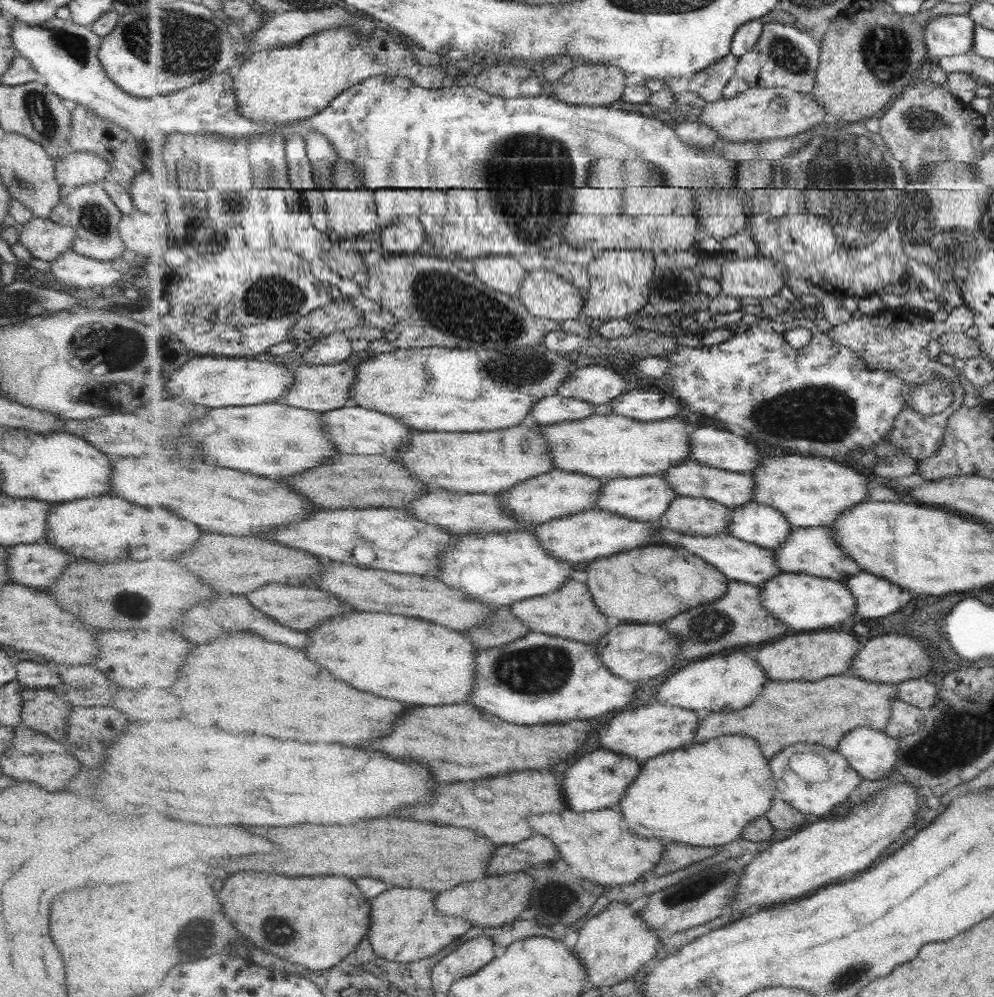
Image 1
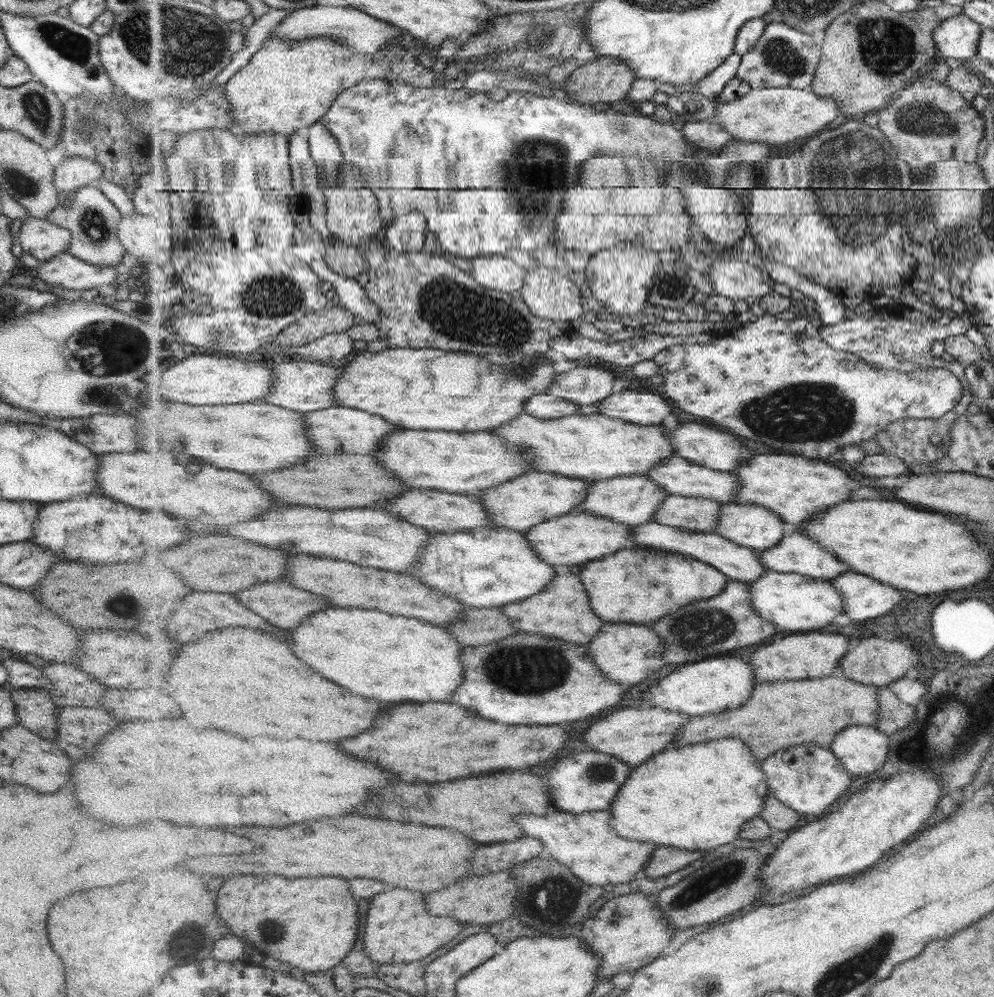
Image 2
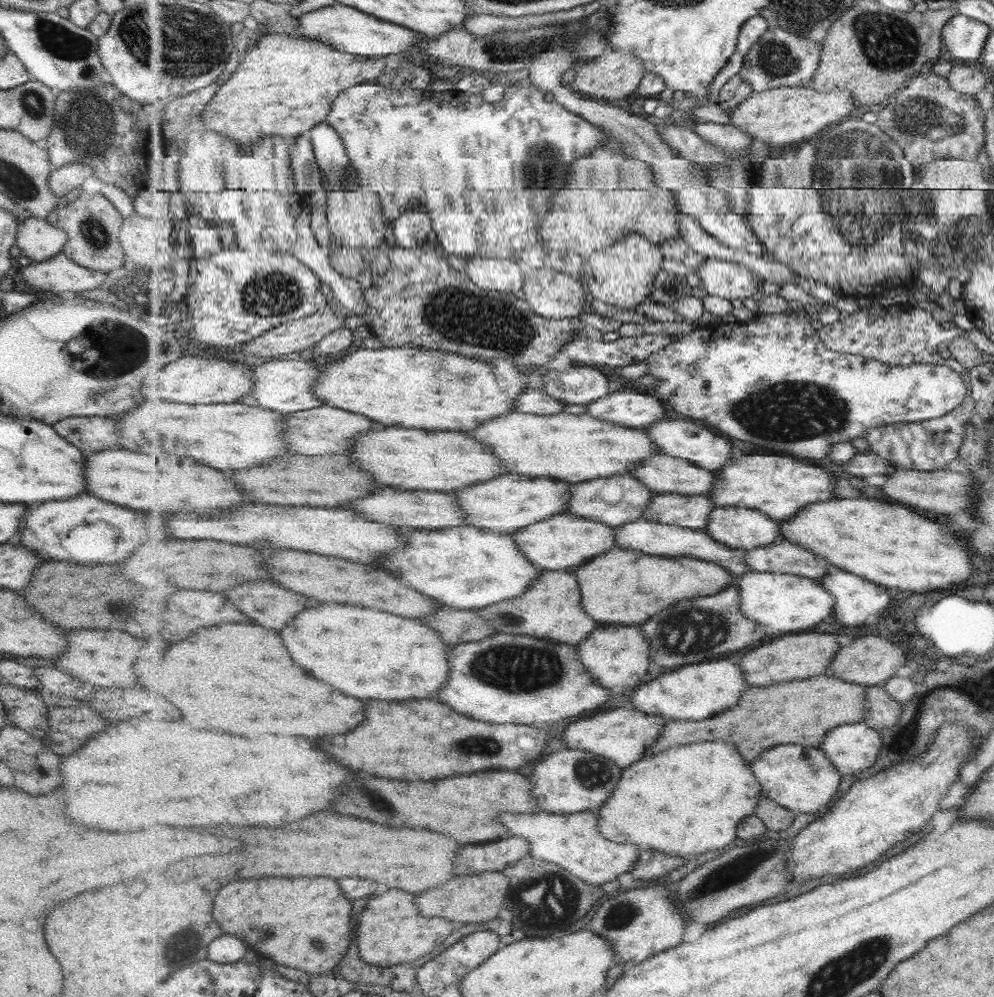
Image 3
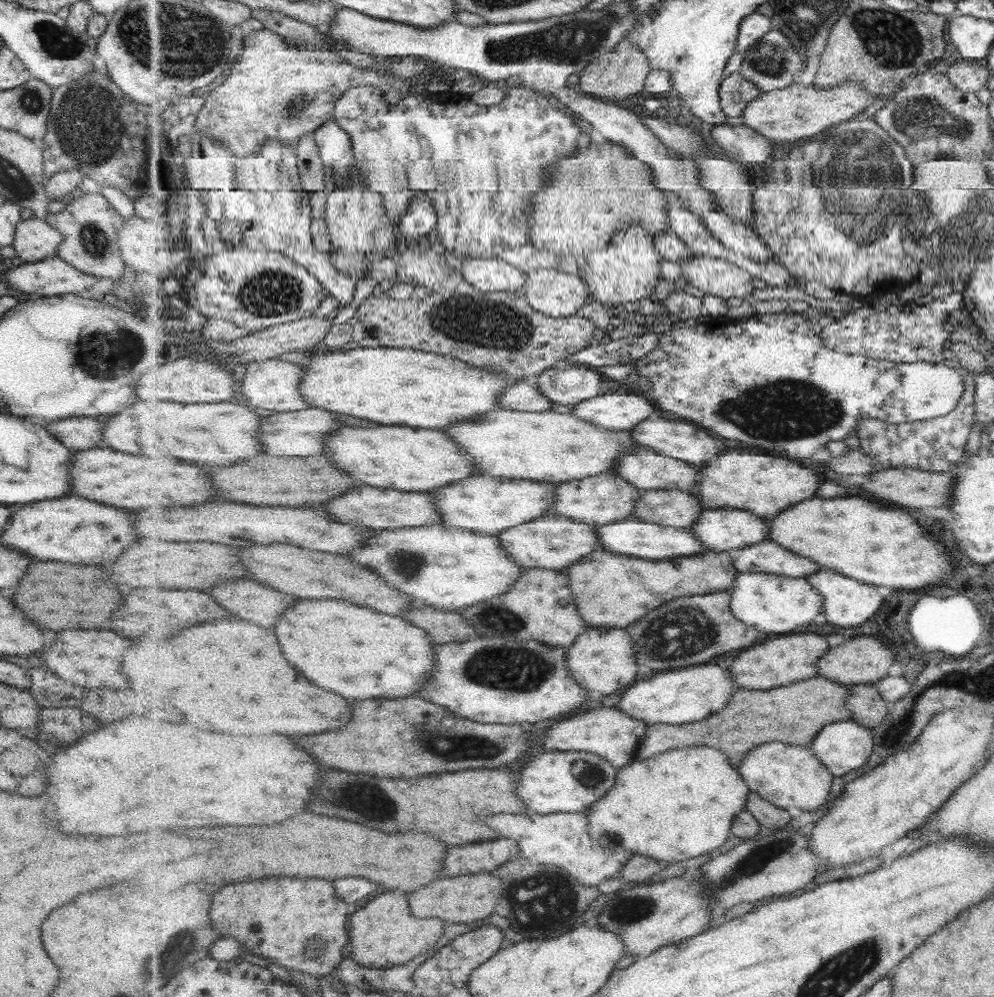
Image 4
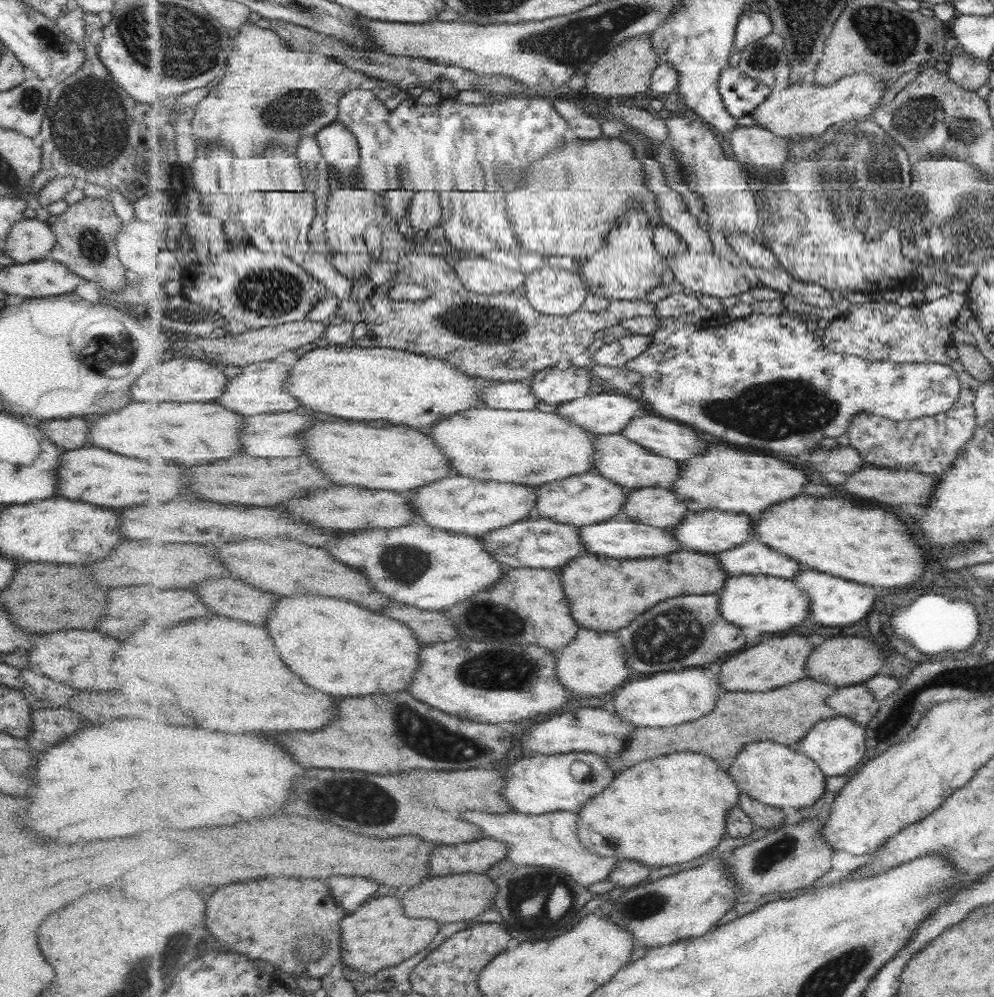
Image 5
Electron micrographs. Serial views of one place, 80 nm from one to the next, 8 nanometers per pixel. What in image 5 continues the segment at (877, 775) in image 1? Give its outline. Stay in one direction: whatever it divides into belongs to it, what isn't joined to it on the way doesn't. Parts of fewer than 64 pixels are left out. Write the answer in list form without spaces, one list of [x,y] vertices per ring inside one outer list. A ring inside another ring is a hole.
[[[836,716],[818,722],[795,746],[821,767],[825,777],[848,775],[853,768],[861,766],[867,752],[866,728],[850,718]]]

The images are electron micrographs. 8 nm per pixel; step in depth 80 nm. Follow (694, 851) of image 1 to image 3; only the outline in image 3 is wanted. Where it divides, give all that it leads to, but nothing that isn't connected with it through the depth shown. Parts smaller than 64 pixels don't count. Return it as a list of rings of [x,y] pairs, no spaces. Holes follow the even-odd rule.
[[[641,849],[639,858],[631,874],[647,882],[658,880],[686,863],[686,858],[677,858],[649,849]]]

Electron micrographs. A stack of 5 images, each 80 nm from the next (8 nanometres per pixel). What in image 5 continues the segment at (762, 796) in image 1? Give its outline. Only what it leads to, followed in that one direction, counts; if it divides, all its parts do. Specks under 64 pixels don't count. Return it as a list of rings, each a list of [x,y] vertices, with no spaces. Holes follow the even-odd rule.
[[[681,751],[673,754],[661,755],[641,761],[631,768],[626,768],[617,773],[616,777],[611,781],[611,784],[605,789],[605,792],[601,792],[601,794],[592,798],[592,800],[587,802],[578,812],[579,816],[581,816],[581,822],[579,822],[579,827],[577,827],[577,836],[579,836],[579,839],[582,841],[581,844],[585,844],[587,850],[592,851],[593,854],[597,854],[597,856],[611,858],[617,856],[617,858],[627,858],[627,860],[633,858],[633,860],[643,862],[643,864],[647,864],[647,866],[653,869],[665,865],[683,864],[699,859],[701,856],[716,850],[717,846],[721,845],[721,842],[723,842],[724,838],[727,836],[728,812],[738,804],[741,793],[742,790],[728,773],[728,770],[723,770],[714,758],[709,758],[708,754]]]

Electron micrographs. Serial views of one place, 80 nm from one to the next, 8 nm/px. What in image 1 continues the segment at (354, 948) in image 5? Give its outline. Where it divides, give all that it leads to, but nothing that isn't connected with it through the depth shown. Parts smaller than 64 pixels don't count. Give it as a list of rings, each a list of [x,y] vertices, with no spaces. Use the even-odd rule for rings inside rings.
[[[391,888],[373,900],[373,922],[369,940],[378,958],[391,962],[415,962],[437,955],[451,942],[467,934],[471,927],[469,920],[461,916],[441,916],[435,908],[435,892],[417,888]]]

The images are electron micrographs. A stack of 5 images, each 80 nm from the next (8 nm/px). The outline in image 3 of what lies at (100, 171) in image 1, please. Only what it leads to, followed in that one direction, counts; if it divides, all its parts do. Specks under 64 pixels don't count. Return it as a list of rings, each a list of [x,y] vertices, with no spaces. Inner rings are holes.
[[[69,163],[56,169],[53,168],[48,176],[50,192],[57,197],[63,194],[72,196],[79,190],[81,182],[92,175],[93,169],[81,163]]]

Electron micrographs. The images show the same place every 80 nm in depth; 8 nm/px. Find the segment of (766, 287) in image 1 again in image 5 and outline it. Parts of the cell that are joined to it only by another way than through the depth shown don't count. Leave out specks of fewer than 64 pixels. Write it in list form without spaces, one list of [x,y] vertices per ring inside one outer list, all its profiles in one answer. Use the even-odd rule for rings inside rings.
[[[685,251],[683,253],[668,256],[665,266],[673,272],[677,288],[685,287],[701,293],[702,295],[715,296],[715,298],[729,298],[739,296],[743,292],[752,289],[749,280],[740,269],[733,266],[729,260],[721,258],[715,253],[703,253],[696,251]]]

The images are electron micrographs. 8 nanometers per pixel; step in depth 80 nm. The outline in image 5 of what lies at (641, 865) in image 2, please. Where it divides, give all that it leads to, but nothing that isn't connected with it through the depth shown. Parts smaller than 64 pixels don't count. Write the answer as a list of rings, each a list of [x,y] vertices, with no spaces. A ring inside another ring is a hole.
[[[467,810],[463,818],[465,822],[477,826],[485,837],[493,840],[501,840],[507,844],[507,859],[512,863],[525,866],[547,866],[564,871],[573,876],[577,883],[591,886],[609,878],[615,870],[615,864],[619,858],[603,857],[587,850],[585,844],[581,844],[577,836],[579,827],[578,813],[557,811],[540,815],[528,815],[515,810],[505,814],[484,813],[477,810]]]

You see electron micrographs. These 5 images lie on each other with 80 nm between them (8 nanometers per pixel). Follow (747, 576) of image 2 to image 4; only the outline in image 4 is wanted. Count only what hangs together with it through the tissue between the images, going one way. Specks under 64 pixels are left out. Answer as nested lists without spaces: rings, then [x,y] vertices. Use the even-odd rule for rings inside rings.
[[[629,518],[625,521],[614,522],[598,526],[598,537],[602,544],[601,549],[617,554],[643,557],[646,559],[663,560],[665,558],[677,556],[691,556],[706,552],[706,546],[693,534],[691,529],[663,526],[657,523],[645,522],[637,518]]]

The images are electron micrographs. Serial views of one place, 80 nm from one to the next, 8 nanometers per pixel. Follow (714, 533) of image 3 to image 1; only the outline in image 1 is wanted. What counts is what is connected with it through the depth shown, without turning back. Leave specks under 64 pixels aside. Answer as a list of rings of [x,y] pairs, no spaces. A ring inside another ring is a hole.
[[[752,501],[731,510],[732,521],[728,526],[728,533],[772,552],[785,544],[795,528],[785,514],[774,506]]]

